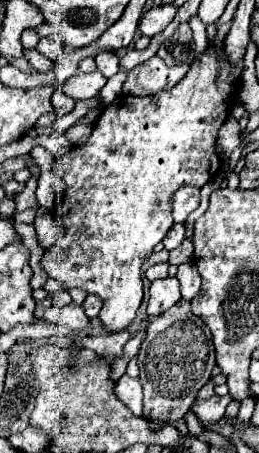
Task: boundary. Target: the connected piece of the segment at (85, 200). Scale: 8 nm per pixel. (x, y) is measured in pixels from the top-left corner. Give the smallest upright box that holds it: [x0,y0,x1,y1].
[41,22,243,334]

